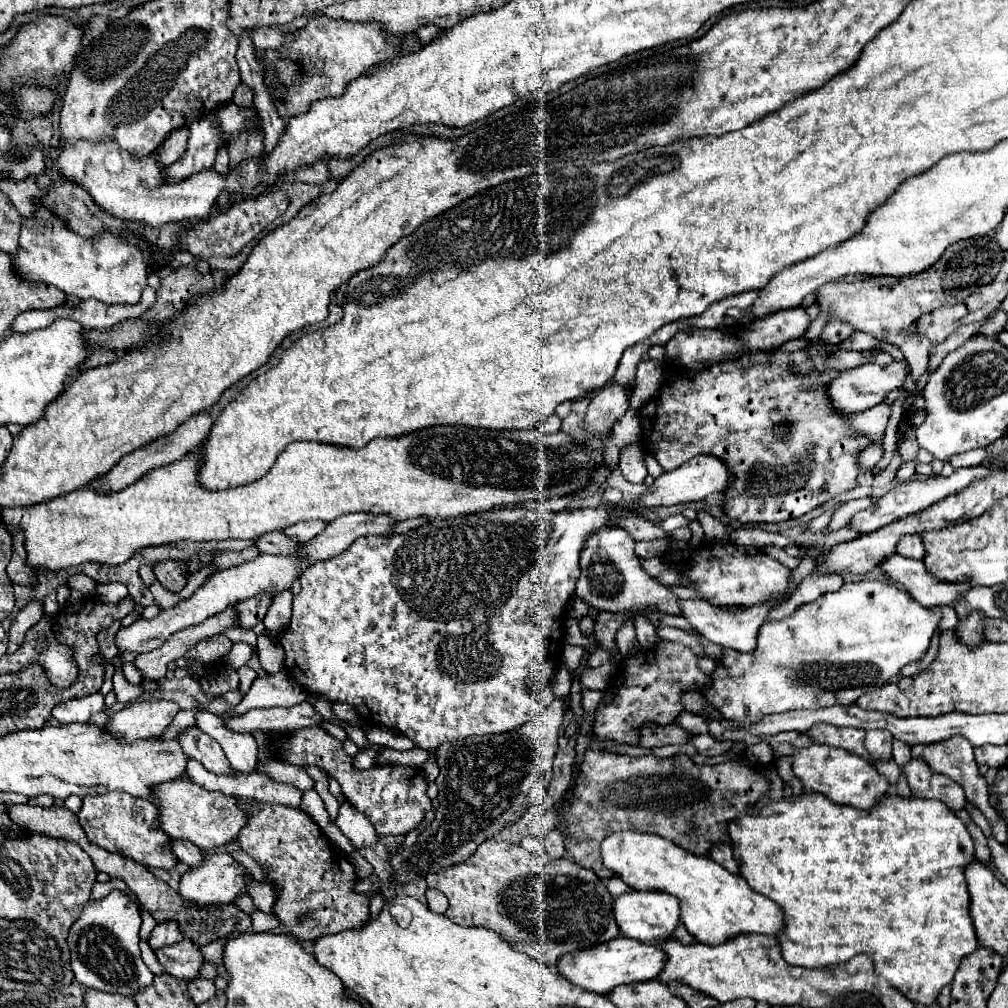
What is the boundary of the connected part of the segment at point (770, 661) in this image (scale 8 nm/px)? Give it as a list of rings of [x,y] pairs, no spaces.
[[[859,580],[843,584],[837,592],[823,594],[817,600],[803,604],[785,620],[767,620],[759,628],[757,650],[741,654],[725,650],[723,660],[713,672],[713,686],[703,688],[701,694],[711,702],[727,720],[749,724],[767,714],[779,714],[799,708],[825,708],[835,704],[853,704],[865,692],[887,684],[899,670],[925,656],[931,636],[939,626],[941,612],[921,606],[909,592],[891,582]]]

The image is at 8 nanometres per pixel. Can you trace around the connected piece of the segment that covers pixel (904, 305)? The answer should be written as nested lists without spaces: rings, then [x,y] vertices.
[[[991,234],[983,238],[969,238],[947,248],[935,268],[923,274],[909,276],[903,280],[891,276],[877,276],[855,282],[825,284],[819,288],[817,302],[823,312],[831,312],[833,320],[845,320],[855,330],[863,330],[879,340],[895,344],[909,358],[911,378],[917,382],[917,378],[921,378],[927,370],[931,350],[929,338],[921,336],[915,328],[917,320],[925,316],[925,312],[933,312],[935,308],[941,308],[945,304],[961,302],[977,284],[989,284],[989,280],[993,280],[993,276],[997,274],[1001,256],[1005,256],[1005,252],[995,244]]]

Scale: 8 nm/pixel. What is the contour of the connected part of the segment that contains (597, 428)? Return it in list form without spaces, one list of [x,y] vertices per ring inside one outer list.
[[[613,382],[605,388],[601,388],[589,408],[587,408],[587,416],[585,416],[585,434],[601,434],[601,436],[607,436],[613,428],[613,424],[617,422],[617,418],[621,418],[625,414],[625,410],[629,408],[629,392]]]

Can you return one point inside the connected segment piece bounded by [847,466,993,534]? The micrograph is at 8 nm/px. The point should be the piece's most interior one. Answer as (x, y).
(910, 497)

